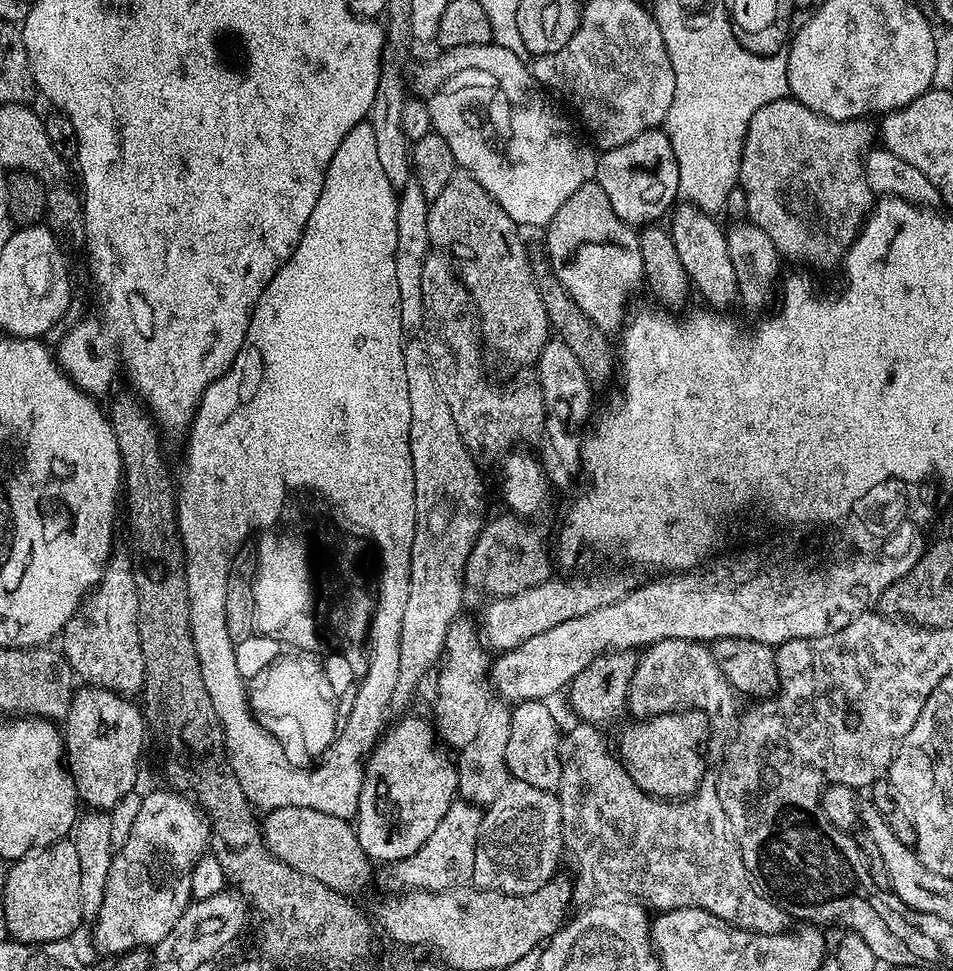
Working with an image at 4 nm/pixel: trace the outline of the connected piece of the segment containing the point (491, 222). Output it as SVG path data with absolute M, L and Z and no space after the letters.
M458 174L454 178L450 178L450 183L446 185L446 190L442 190L442 194L438 194L438 198L431 201L428 210L428 225L430 226L430 238L433 245L437 249L449 253L458 265L458 275L460 281L468 288L468 292L472 296L472 302L476 305L476 314L478 317L478 327L485 345L488 344L492 348L500 348L500 352L512 364L528 364L528 366L535 365L536 359L540 356L540 350L548 343L550 339L550 325L548 322L548 315L546 314L546 306L542 306L542 294L538 282L534 278L534 270L530 266L530 258L528 257L528 248L524 240L520 237L522 233L521 225L514 222L514 218L510 218L510 214L506 214L506 210L502 210L502 206L498 206L498 202L493 198L489 192L482 187L473 176L467 174Z

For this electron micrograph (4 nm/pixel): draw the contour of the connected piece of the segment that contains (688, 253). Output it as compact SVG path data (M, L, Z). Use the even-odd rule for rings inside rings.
M680 202L671 209L670 219L666 227L672 236L674 250L678 250L678 259L682 262L682 270L686 270L691 287L700 291L700 296L705 300L707 307L712 310L728 310L728 307L738 300L736 279L734 278L734 265L730 263L730 250L726 247L726 231L716 221L717 217L710 212L703 212L698 206L687 202Z

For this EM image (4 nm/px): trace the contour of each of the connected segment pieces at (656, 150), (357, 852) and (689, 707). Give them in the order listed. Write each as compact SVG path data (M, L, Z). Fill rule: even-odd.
M651 128L638 138L630 138L626 146L614 146L605 148L596 157L596 179L598 186L602 186L606 198L610 198L610 206L614 214L622 218L622 222L633 226L647 226L659 221L659 216L667 217L670 209L677 203L680 195L678 186L678 158L674 158L674 146L670 146L670 138L667 132L660 128Z
M306 806L273 808L265 816L268 817L262 820L264 845L294 870L345 894L367 882L373 865L361 850L355 827L349 821Z
M660 640L647 645L637 659L628 687L627 711L636 718L651 718L688 714L699 705L700 714L707 714L708 704L716 708L716 700L734 700L734 689L718 670L711 647L698 640Z

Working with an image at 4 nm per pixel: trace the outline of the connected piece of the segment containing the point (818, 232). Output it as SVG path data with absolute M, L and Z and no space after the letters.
M791 98L762 106L748 123L738 188L741 193L744 191L747 219L770 237L781 257L788 259L789 256L800 263L797 265L809 269L839 269L843 265L845 255L862 231L874 203L872 187L864 177L864 153L874 144L874 128L868 124L871 123L864 118L831 120Z

